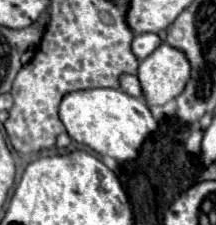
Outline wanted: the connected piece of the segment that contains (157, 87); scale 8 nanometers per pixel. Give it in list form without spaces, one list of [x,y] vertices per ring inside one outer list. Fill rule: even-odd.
[[[161,44],[153,54],[141,60],[137,68],[143,102],[151,108],[177,98],[189,80],[189,72],[191,66],[187,64],[183,52],[171,48],[169,44]]]

